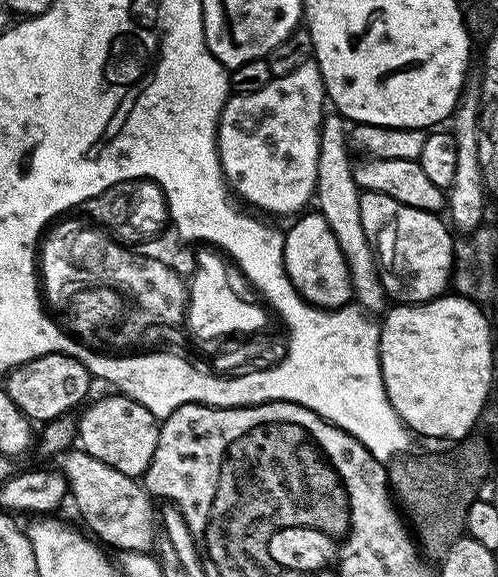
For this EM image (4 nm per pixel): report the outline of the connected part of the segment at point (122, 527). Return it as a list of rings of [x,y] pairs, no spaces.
[[[69,450],[64,453],[63,459],[71,500],[77,503],[77,512],[86,524],[84,527],[102,545],[110,544],[120,553],[149,552],[158,539],[159,524],[155,519],[155,508],[153,512],[154,501],[144,487],[134,477],[111,470],[107,462],[99,462],[99,458],[91,458],[91,454],[86,452]]]

